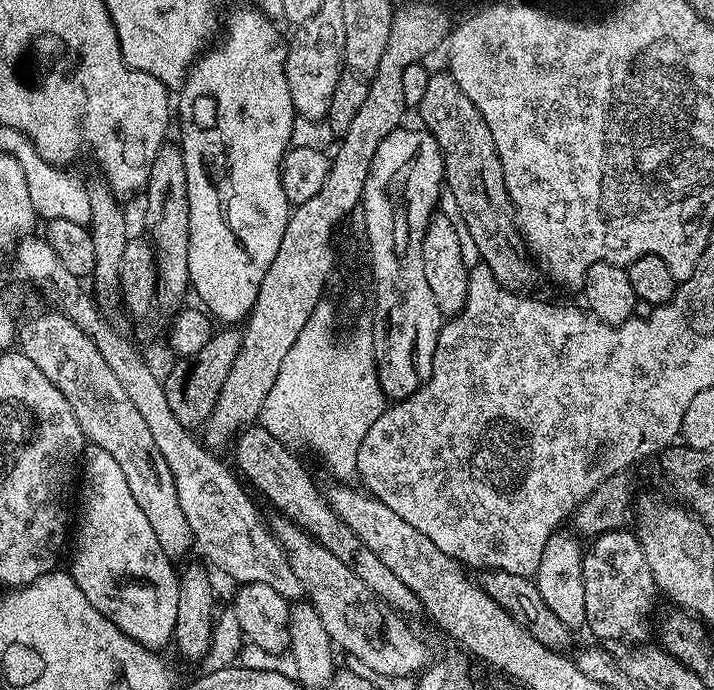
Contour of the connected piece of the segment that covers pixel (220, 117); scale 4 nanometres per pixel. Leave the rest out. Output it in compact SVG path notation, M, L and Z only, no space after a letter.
M236 8L228 16L228 29L223 32L219 37L218 43L215 46L209 47L207 51L201 55L200 59L192 65L191 72L188 73L188 79L184 81L182 85L182 91L179 93L180 96L180 138L178 138L178 145L184 153L185 166L186 166L186 181L189 190L189 282L191 291L196 291L196 296L201 305L206 309L209 316L215 318L221 325L224 326L236 326L241 322L248 319L248 316L252 312L252 307L255 305L255 299L258 298L259 284L266 276L266 270L270 270L270 264L274 262L274 254L278 254L278 246L282 243L282 234L286 234L286 222L288 221L288 214L290 211L290 205L286 198L286 190L282 190L282 178L280 177L280 166L284 163L284 153L288 151L292 143L292 128L295 126L297 119L296 109L292 106L292 99L290 98L290 86L286 82L286 70L284 69L284 57L286 55L286 44L285 41L280 41L280 32L275 28L273 21L269 17L265 16L263 12L259 10L251 10L244 16L244 12L240 8Z

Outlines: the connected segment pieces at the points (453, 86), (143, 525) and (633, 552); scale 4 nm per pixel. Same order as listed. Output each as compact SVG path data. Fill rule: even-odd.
M447 71L432 74L426 87L426 94L422 97L422 102L418 107L420 114L419 123L427 131L432 133L438 142L438 146L444 155L444 182L446 192L450 195L451 203L462 210L462 219L466 221L470 235L474 238L474 246L478 246L478 254L483 264L490 266L494 270L494 278L503 288L509 288L511 292L521 294L531 293L532 279L535 278L538 268L530 259L530 253L524 237L520 235L519 227L516 223L516 208L512 204L510 194L506 190L506 178L502 174L502 162L498 158L498 150L494 146L494 134L490 134L490 126L486 126L486 118L466 98L462 86Z
M88 446L84 449L82 457L82 480L84 476L84 485L80 488L80 521L75 521L74 536L76 532L76 545L72 548L72 568L70 567L70 575L74 578L74 582L78 586L78 590L82 590L82 594L86 594L86 598L90 601L90 606L94 606L94 610L98 610L106 618L110 618L110 622L114 622L114 626L118 626L118 630L122 630L130 638L134 638L134 642L138 642L142 646L153 650L164 650L164 647L173 643L172 635L174 634L174 622L178 622L178 590L180 589L180 578L177 569L172 569L174 564L173 557L164 553L162 546L158 546L158 538L154 535L154 530L150 526L146 514L142 514L142 506L138 506L138 502L134 502L134 494L130 494L130 486L126 483L126 477L122 475L122 470L118 467L118 462L114 462L114 457L106 454L106 450L95 446Z
M617 530L615 532L604 532L602 535L595 537L591 541L592 545L587 545L586 551L584 553L584 565L582 566L582 582L584 583L584 589L586 590L586 628L589 628L594 635L597 636L597 641L606 642L602 640L625 640L628 646L636 646L641 642L647 641L648 635L653 635L654 624L648 621L648 615L652 612L652 607L656 604L656 596L658 597L658 589L656 583L654 582L654 574L650 574L650 562L646 562L646 554L642 550L640 545L640 540L636 536L635 531L632 530Z

